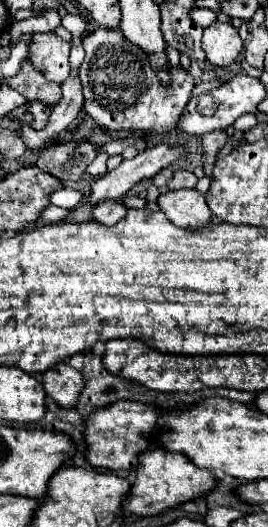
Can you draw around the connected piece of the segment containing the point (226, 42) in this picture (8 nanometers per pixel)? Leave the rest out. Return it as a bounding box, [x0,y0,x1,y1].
[203,21,243,67]

